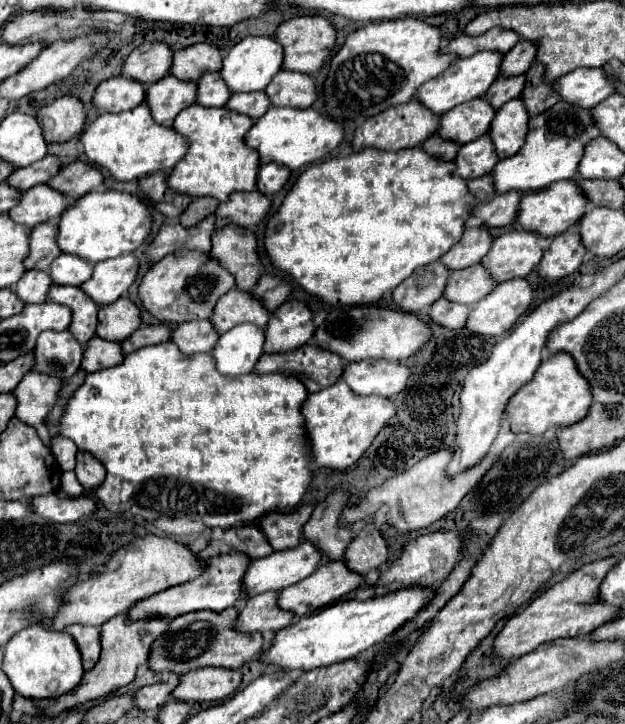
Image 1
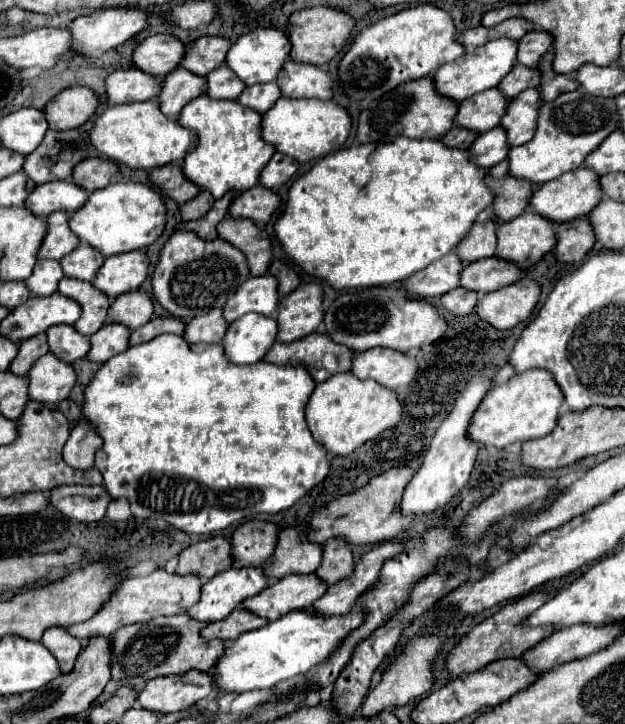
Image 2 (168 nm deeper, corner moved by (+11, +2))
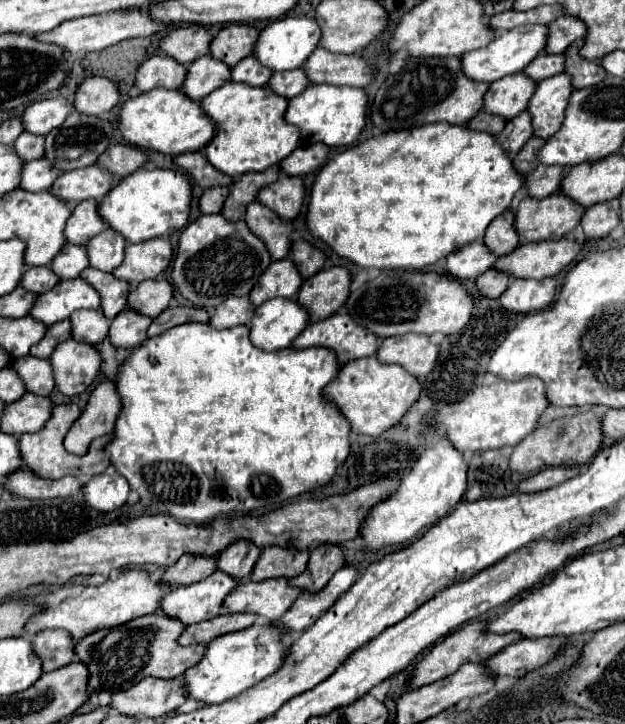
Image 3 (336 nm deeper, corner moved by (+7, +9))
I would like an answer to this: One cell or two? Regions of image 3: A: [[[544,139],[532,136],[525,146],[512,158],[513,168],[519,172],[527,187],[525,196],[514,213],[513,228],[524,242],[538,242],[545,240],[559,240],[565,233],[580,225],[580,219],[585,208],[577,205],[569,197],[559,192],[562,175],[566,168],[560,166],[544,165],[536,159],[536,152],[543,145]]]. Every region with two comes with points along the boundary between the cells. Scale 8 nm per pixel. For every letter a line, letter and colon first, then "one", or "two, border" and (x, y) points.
A: two, border (558, 191), (542, 198), (527, 196)

